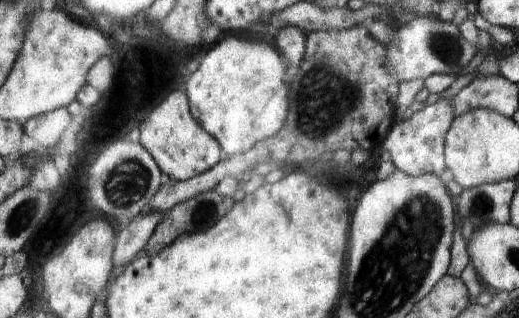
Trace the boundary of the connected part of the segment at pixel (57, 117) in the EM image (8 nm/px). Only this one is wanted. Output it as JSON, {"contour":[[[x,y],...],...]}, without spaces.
{"contour":[[[65,107],[55,109],[53,113],[45,113],[39,117],[31,117],[29,121],[22,124],[24,133],[36,140],[40,148],[53,146],[63,130],[69,126],[71,116]]]}

